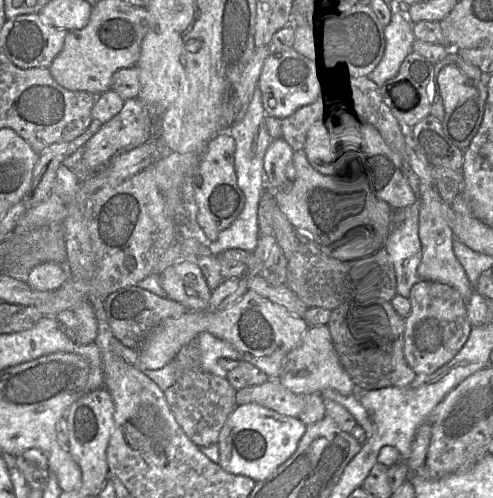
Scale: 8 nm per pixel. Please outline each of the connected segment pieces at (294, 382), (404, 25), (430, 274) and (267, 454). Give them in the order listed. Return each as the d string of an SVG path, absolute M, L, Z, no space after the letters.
M328 324L309 326L301 343L284 358L276 378L286 388L301 395L314 392L321 393L324 389L333 389L348 395L355 387L355 383L341 365Z
M394 12L391 22L384 28L386 47L383 58L368 75L379 87L397 75L402 62L413 51L415 42L413 24L408 16Z
M420 178L419 180L420 208L418 233L422 247L422 259L418 266L418 275L421 280L441 282L450 285L457 290L463 300L467 302L475 292L475 289L467 277L463 266L454 254L453 243L456 237L442 212L443 199L433 185L422 182Z
M256 403L237 405L220 431L218 464L232 474L248 476L256 482L264 480L295 452L306 428L299 417L280 414Z

